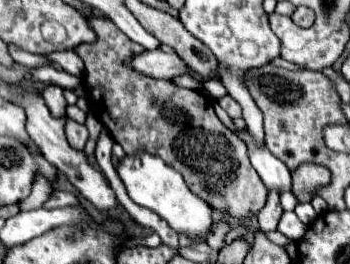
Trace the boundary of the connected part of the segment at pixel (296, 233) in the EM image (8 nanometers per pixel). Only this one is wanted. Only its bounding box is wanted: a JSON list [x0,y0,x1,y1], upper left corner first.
[277,211,307,241]

